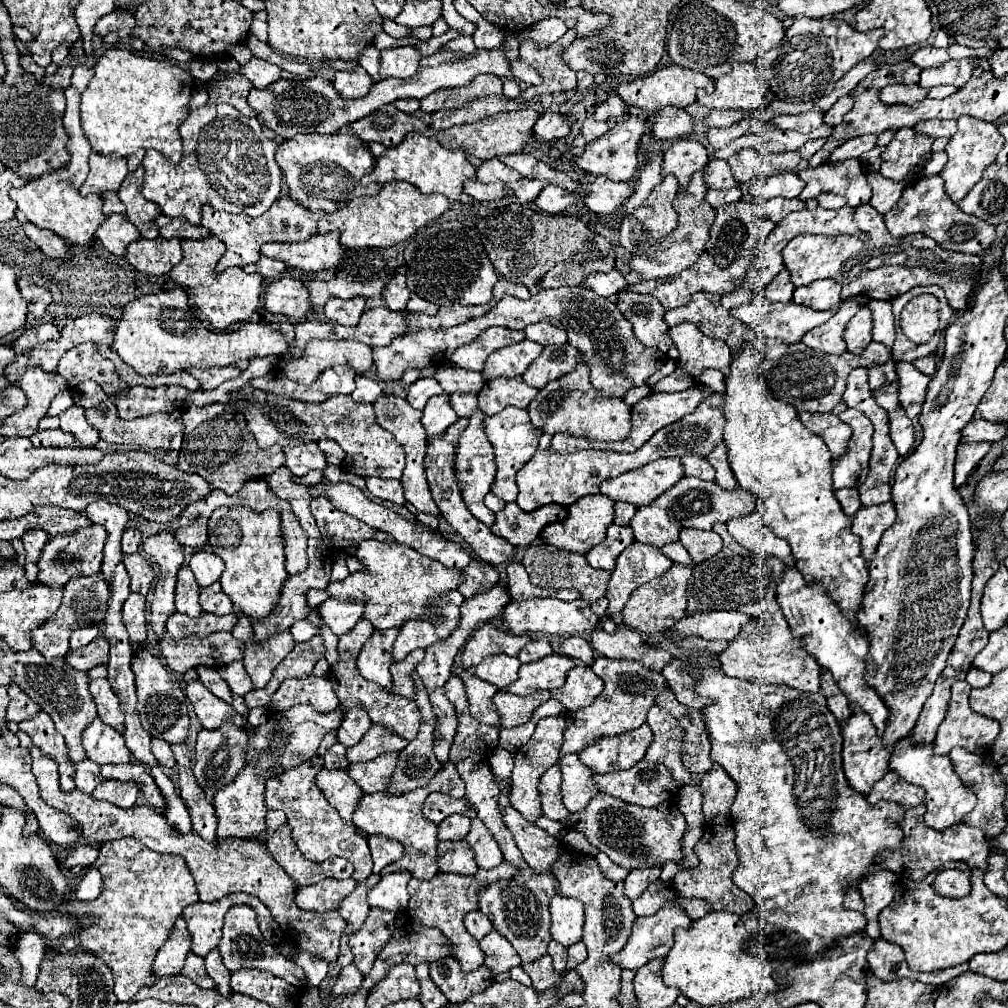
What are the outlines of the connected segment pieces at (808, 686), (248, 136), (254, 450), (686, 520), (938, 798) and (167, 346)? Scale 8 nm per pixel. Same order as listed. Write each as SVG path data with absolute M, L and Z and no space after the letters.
M776 611L758 619L750 619L744 631L740 631L740 635L732 641L732 645L718 655L720 667L730 677L756 679L760 683L772 685L788 685L792 689L814 693L820 691L822 667L812 655L806 655L802 645L802 639L792 635L782 611Z
M204 105L190 111L190 115L180 125L180 135L184 141L184 155L178 165L174 165L154 149L147 150L142 161L144 167L142 195L148 201L160 205L164 215L184 217L196 225L202 217L202 205L212 205L218 211L260 217L278 199L282 171L274 161L276 143L262 133L262 125L258 123L256 117L244 117L230 105Z
M212 403L206 407L188 407L182 415L184 441L178 453L178 469L202 475L212 489L222 489L228 495L240 491L248 479L262 479L272 475L284 465L284 455L279 445L262 449L256 445L254 435L248 431L244 415L234 411L228 403Z
M682 477L676 485L672 485L668 491L664 491L650 505L640 507L630 521L630 527L634 531L636 541L654 545L654 547L662 547L666 543L678 541L680 531L686 527L710 531L714 523L728 523L730 519L746 517L750 513L754 513L754 497L750 495L750 491L746 491L742 487L726 491L726 489L718 487L718 483L714 483L714 481Z
M910 735L894 747L892 759L890 759L890 769L896 771L908 783L924 787L924 791L926 791L924 801L926 801L926 807L928 807L924 821L926 821L928 827L932 827L936 831L944 831L952 825L964 823L964 817L976 807L976 795L958 779L958 775L952 769L948 755L936 755L930 745L912 747Z
M176 287L130 301L116 325L112 349L138 375L170 375L188 367L228 367L254 357L282 357L290 351L290 343L270 323L240 323L234 331L210 331L194 317L186 291Z

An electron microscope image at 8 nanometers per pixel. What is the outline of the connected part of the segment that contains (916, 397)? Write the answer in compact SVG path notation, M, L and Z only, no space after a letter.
M902 361L896 363L896 375L900 383L900 405L904 407L906 415L914 419L922 411L930 377L916 371L912 363L902 363Z

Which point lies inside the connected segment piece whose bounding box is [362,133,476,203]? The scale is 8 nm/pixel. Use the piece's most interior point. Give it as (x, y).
(422, 161)

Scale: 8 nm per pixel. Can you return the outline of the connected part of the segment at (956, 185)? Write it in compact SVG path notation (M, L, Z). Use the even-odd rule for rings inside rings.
M966 115L958 119L958 133L950 139L946 147L948 163L940 173L940 177L946 183L946 193L954 203L960 203L968 195L968 191L982 179L982 171L990 165L990 161L996 159L1000 149L1002 149L1002 135L998 133L998 127L994 123L966 117Z

